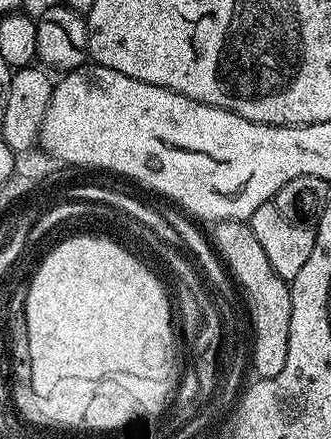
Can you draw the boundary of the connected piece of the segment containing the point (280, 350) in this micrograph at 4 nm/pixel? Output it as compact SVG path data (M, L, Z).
M246 221L214 223L209 238L223 265L237 283L245 300L249 315L249 330L253 335L249 359L255 365L259 378L272 378L285 368L285 356L289 352L289 316L291 315L291 288L286 280L273 268L261 240L251 231Z

